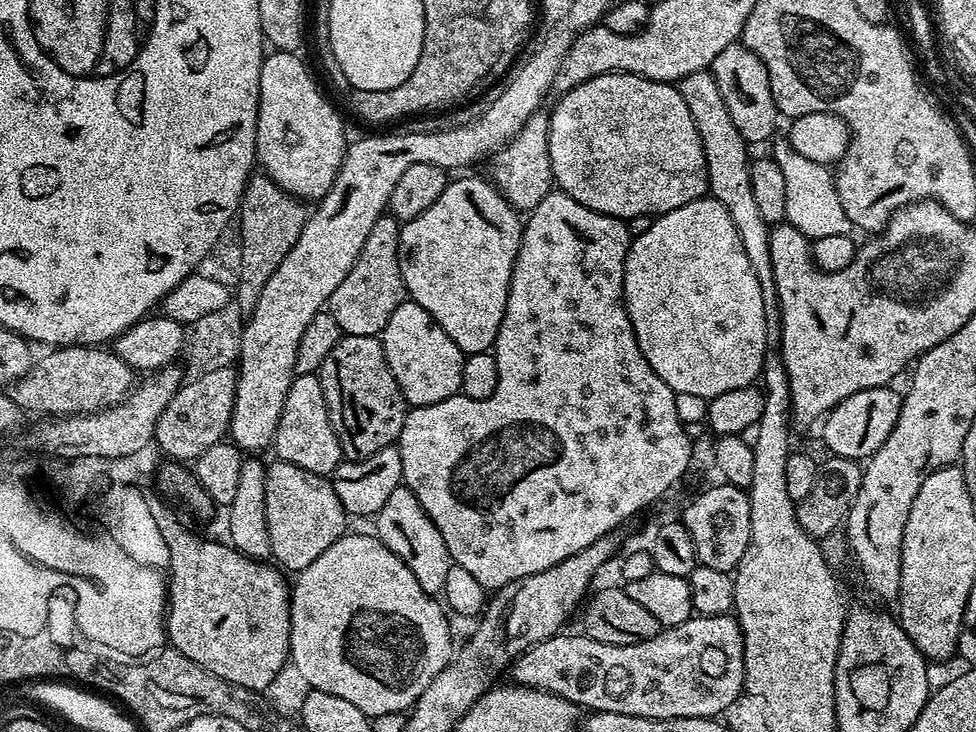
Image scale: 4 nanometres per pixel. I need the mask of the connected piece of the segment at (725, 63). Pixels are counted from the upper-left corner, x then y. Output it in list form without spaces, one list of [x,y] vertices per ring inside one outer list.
[[[743,42],[731,44],[726,46],[726,50],[722,50],[722,54],[718,54],[718,58],[714,58],[710,71],[714,82],[718,82],[722,102],[726,102],[726,110],[730,110],[730,119],[734,121],[734,126],[738,126],[738,134],[742,134],[742,138],[752,146],[763,140],[771,141],[777,135],[776,99],[770,90],[766,66],[760,61],[758,54],[751,52]]]

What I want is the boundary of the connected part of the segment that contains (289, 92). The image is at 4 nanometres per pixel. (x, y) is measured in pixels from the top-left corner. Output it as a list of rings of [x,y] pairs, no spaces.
[[[269,51],[262,62],[260,79],[260,105],[256,127],[256,158],[263,175],[269,176],[282,190],[297,200],[319,202],[330,190],[334,178],[344,161],[344,153],[350,143],[344,137],[344,124],[336,108],[320,93],[314,77],[308,73],[301,57],[294,52]]]

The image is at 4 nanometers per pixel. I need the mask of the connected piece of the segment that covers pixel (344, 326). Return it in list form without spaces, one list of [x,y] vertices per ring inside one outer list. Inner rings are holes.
[[[385,214],[374,222],[370,238],[362,246],[362,254],[354,266],[342,278],[338,290],[329,298],[326,311],[338,322],[341,333],[345,336],[374,336],[383,333],[390,314],[404,303],[406,293],[404,279],[400,269],[400,229],[401,221],[391,214]]]

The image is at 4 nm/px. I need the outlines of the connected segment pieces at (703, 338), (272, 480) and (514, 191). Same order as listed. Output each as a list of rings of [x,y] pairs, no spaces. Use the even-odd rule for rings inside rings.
[[[701,198],[694,202],[686,202],[686,206],[678,206],[669,212],[661,212],[655,217],[650,226],[650,230],[646,230],[646,234],[638,234],[629,243],[628,257],[624,263],[624,309],[628,312],[628,317],[632,323],[632,329],[636,335],[636,341],[640,347],[640,353],[646,358],[646,362],[650,362],[650,366],[654,370],[654,374],[658,374],[658,378],[662,378],[662,382],[666,382],[666,386],[670,386],[673,392],[684,396],[701,396],[704,402],[713,400],[718,394],[726,394],[726,390],[738,390],[746,388],[757,383],[758,377],[764,370],[764,355],[770,350],[768,343],[768,335],[766,334],[766,310],[762,306],[762,286],[758,282],[758,277],[754,274],[754,266],[750,266],[750,258],[746,258],[746,250],[742,250],[742,238],[738,238],[738,230],[734,230],[734,222],[730,222],[730,214],[726,214],[726,206],[722,206],[722,202],[711,198]]]
[[[279,458],[273,461],[265,470],[266,523],[272,547],[271,559],[281,569],[299,574],[314,562],[314,558],[318,558],[318,554],[334,546],[334,542],[345,535],[346,513],[342,502],[338,502],[338,494],[334,494],[329,477],[302,470],[302,466],[288,464]]]
[[[543,111],[535,112],[526,122],[526,126],[522,126],[522,130],[514,134],[512,140],[491,153],[491,160],[490,179],[513,208],[531,210],[538,206],[538,202],[542,202],[542,198],[546,198],[546,194],[554,188],[548,149],[548,116]]]

